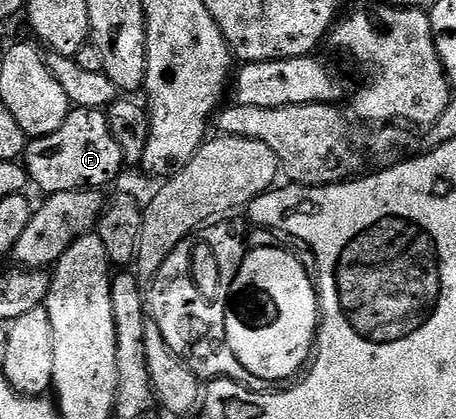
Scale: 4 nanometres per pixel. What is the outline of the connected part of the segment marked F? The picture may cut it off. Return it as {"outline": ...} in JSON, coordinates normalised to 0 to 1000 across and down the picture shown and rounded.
{"outline":[[[158,255],[134,310],[116,310],[105,325],[75,327],[59,346],[55,399],[70,442],[94,456],[171,458],[175,453],[226,453],[274,403],[270,360],[248,329],[248,310],[235,272],[221,258]]]}

